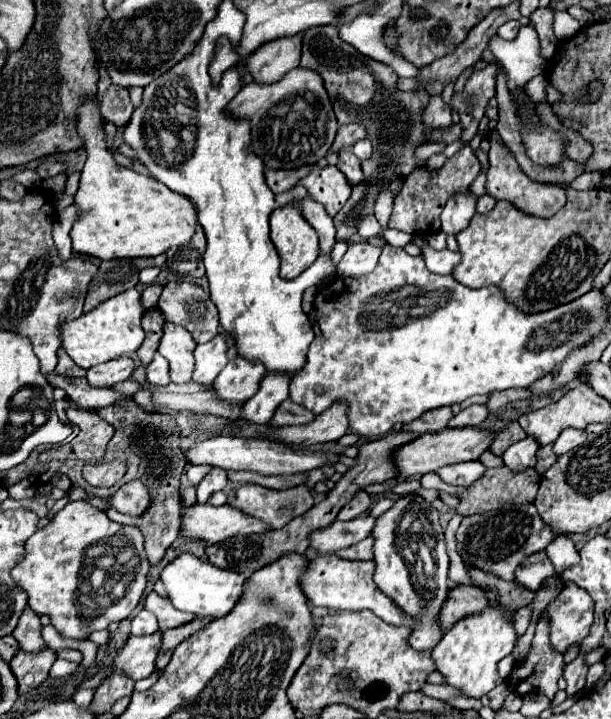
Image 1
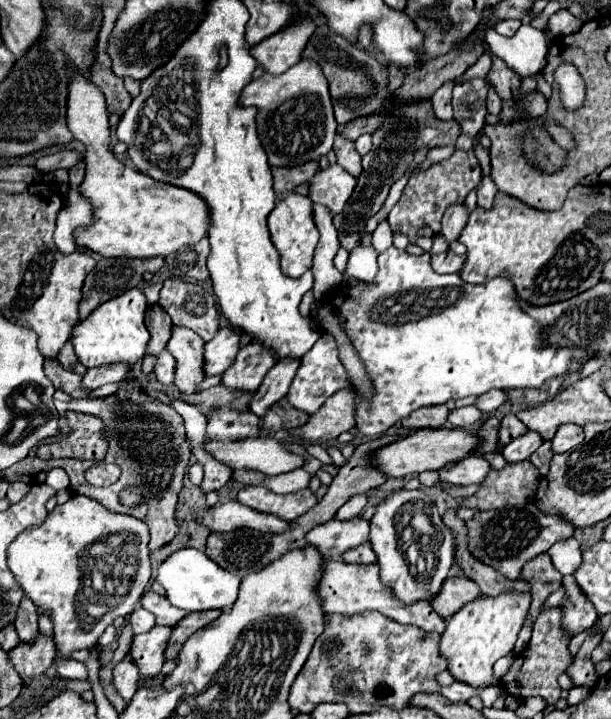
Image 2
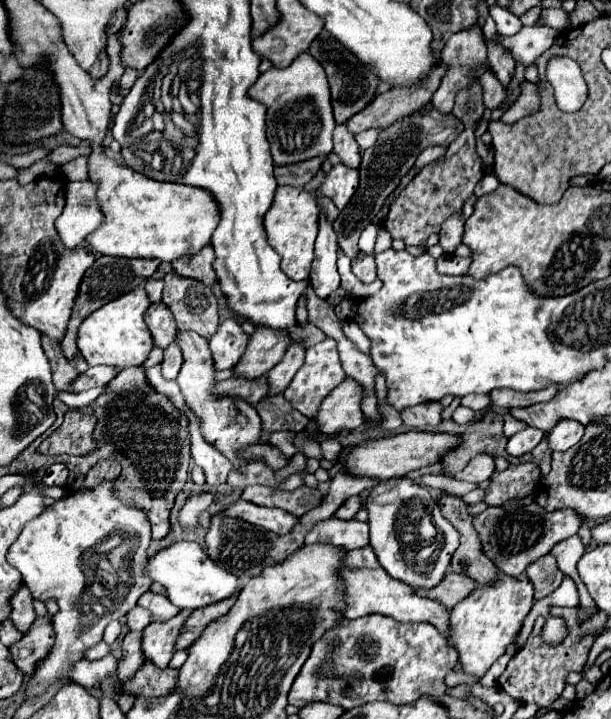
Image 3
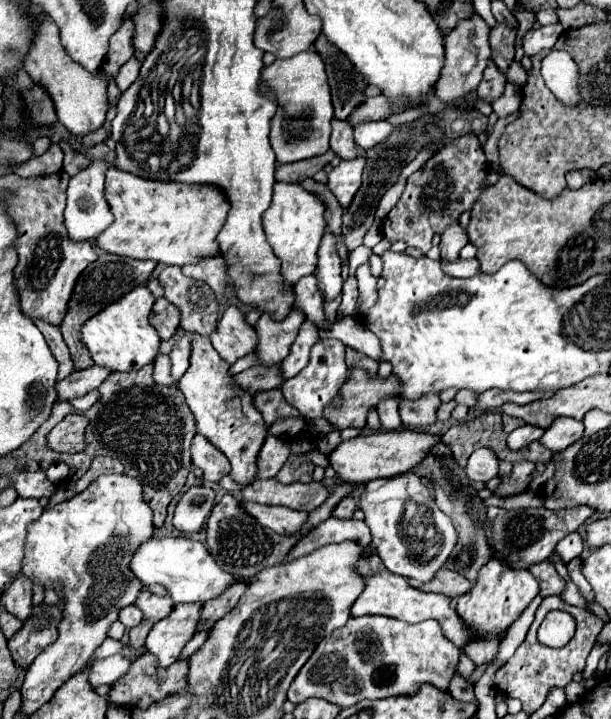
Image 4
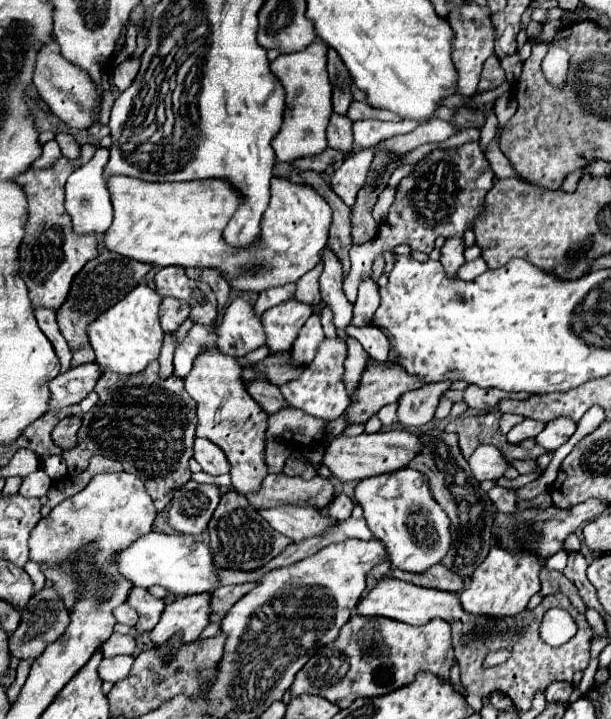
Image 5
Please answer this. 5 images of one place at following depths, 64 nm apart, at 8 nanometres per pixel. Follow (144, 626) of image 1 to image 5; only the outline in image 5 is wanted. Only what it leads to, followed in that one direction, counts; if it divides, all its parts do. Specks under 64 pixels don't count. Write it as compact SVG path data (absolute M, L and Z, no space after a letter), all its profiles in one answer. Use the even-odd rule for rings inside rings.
M120 604L120 606L116 608L114 616L116 616L116 620L118 620L120 624L128 624L128 626L134 626L136 620L138 620L136 610L134 610L132 606L128 606L128 604Z

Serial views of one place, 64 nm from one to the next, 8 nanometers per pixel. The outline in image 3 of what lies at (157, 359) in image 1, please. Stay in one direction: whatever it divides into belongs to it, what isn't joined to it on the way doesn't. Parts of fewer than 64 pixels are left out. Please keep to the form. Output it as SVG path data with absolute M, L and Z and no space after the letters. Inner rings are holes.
M172 342L166 352L164 352L164 360L162 360L162 376L168 380L174 380L180 372L180 364L182 364L182 356L180 356L180 348L176 348L176 342Z

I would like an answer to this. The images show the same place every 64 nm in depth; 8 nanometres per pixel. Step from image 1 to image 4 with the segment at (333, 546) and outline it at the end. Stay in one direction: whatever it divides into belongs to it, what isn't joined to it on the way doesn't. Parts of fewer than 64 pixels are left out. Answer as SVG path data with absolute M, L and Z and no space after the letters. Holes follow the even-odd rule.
M330 516L320 526L316 526L312 532L308 532L304 538L298 540L298 544L288 552L286 560L296 560L300 556L312 554L316 548L332 544L332 542L344 542L354 540L360 546L370 546L370 532L364 520L340 520Z

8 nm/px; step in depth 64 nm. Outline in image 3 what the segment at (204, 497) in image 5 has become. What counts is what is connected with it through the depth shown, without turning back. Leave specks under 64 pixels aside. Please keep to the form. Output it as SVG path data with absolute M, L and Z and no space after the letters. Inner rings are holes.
M212 492L192 494L192 496L184 502L184 506L182 506L180 514L178 514L180 526L182 526L182 528L188 528L188 530L190 530L190 528L196 528L200 514L210 508L212 500L214 500L214 494L212 494Z

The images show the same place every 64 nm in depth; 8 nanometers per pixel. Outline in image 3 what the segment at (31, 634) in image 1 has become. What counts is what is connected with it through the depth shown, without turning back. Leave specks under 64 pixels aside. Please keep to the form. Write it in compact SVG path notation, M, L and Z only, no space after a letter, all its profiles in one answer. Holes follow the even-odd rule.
M20 584L20 588L16 590L16 594L12 596L10 606L12 606L10 618L16 624L16 628L22 634L28 632L28 628L32 626L32 622L36 618L36 612L34 612L34 606L32 606L32 594L28 592L28 588L24 588L24 584Z

